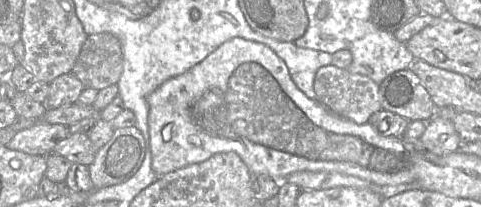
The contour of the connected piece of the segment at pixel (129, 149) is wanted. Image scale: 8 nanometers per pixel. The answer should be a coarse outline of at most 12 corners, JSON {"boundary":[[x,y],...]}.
{"boundary":[[136,126],[118,128],[88,166],[94,189],[130,179],[145,158]]}

